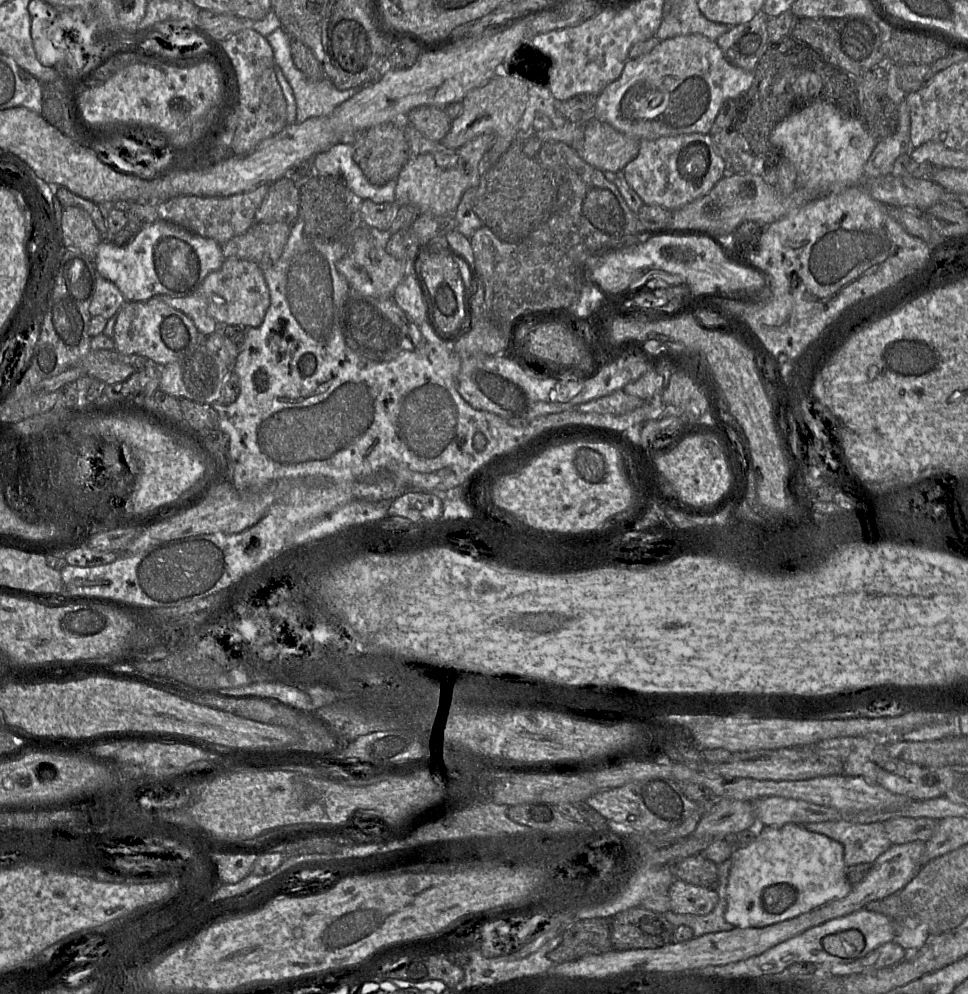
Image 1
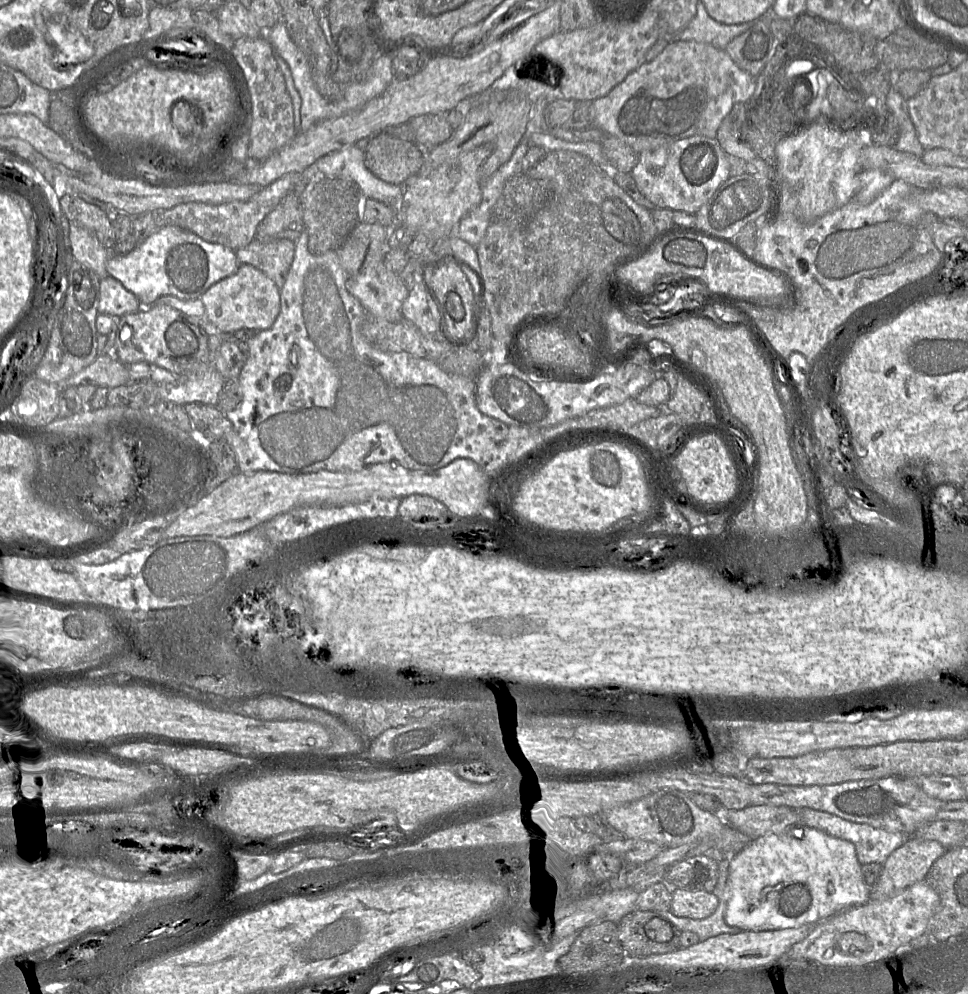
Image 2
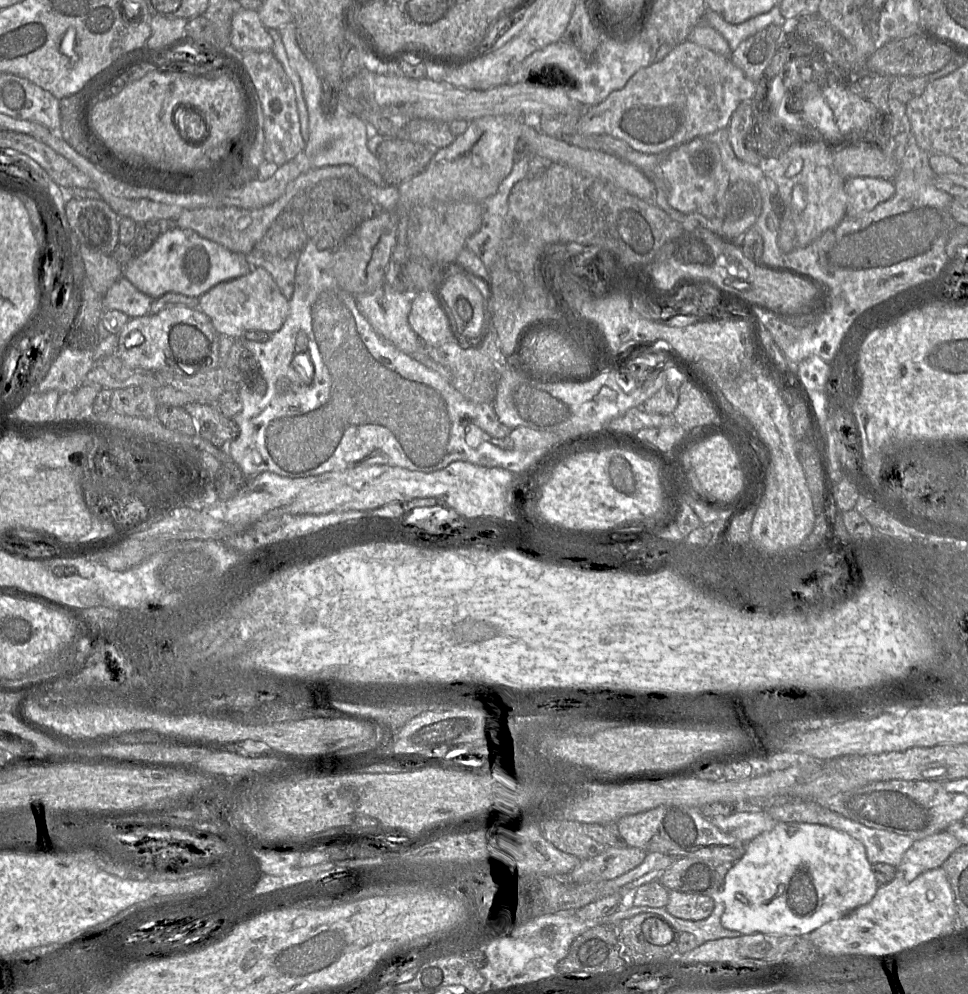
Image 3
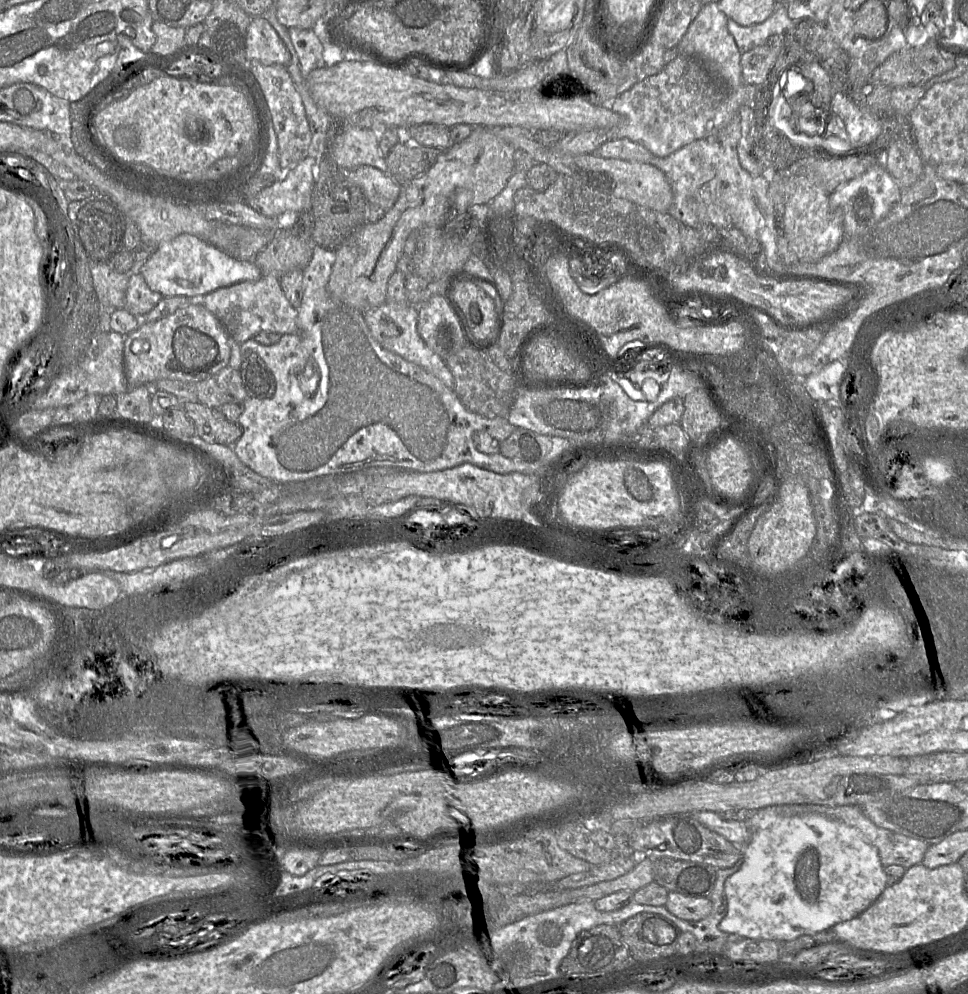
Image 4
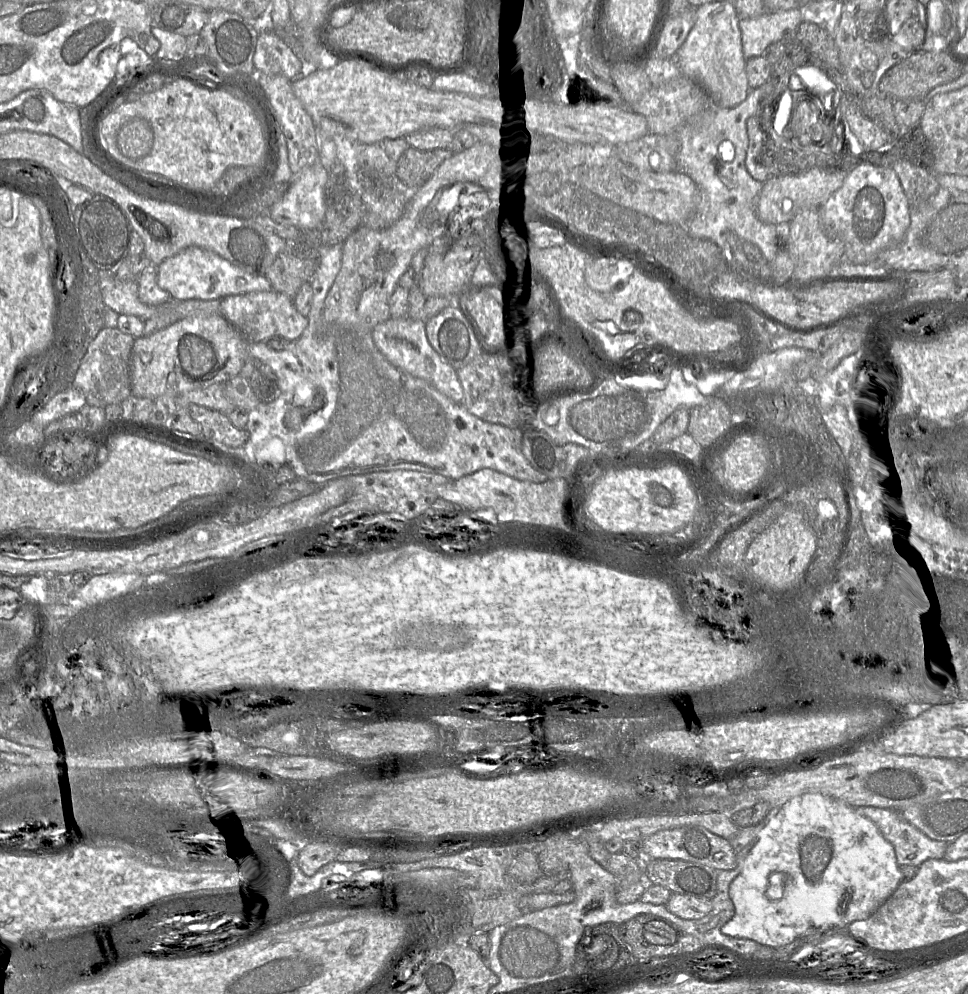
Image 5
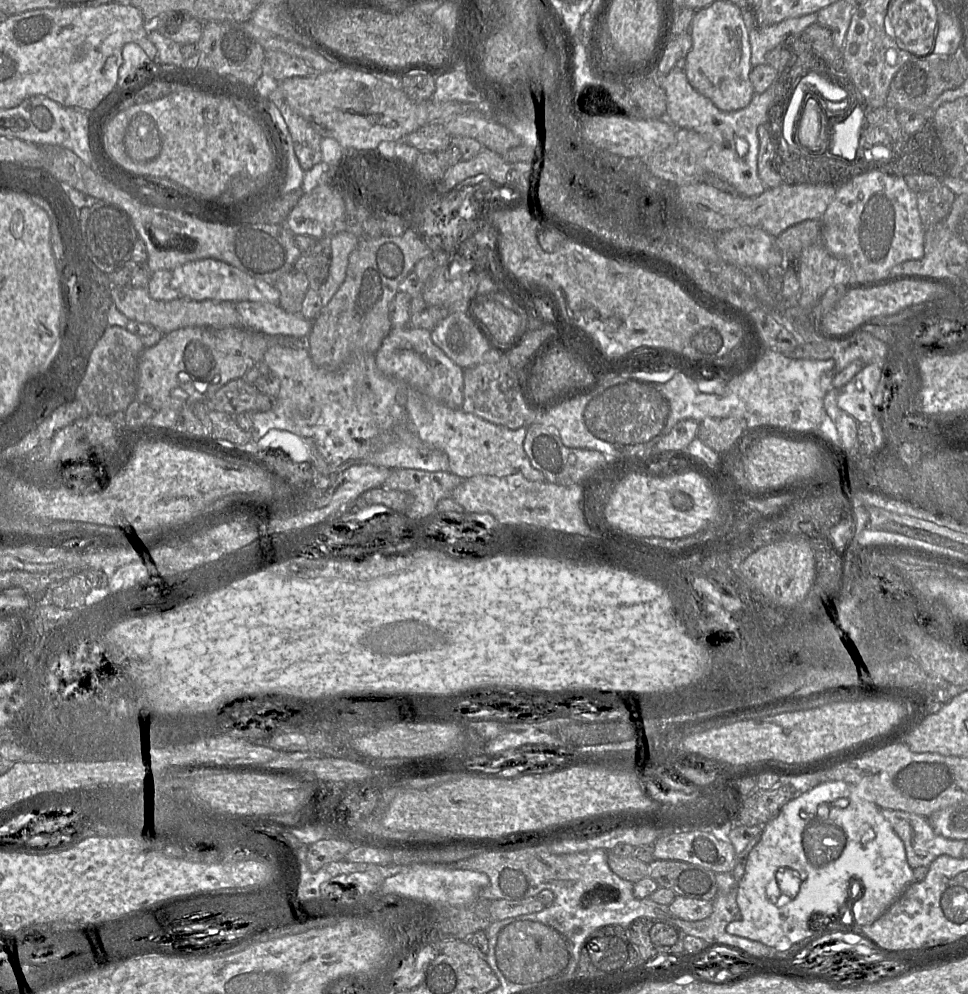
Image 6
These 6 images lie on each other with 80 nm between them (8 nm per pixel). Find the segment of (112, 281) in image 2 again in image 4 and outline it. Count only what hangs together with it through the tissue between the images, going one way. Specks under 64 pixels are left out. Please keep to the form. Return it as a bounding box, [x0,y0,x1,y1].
[125,272,163,317]

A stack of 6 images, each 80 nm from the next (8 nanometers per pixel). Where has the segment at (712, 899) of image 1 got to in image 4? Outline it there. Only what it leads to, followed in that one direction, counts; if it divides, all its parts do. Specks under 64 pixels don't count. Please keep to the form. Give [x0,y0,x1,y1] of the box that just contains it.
[665,891,712,921]

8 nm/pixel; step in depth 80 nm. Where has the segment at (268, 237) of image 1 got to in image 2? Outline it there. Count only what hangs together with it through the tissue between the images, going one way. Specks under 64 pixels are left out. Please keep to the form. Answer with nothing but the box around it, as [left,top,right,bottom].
[235,239,295,289]

